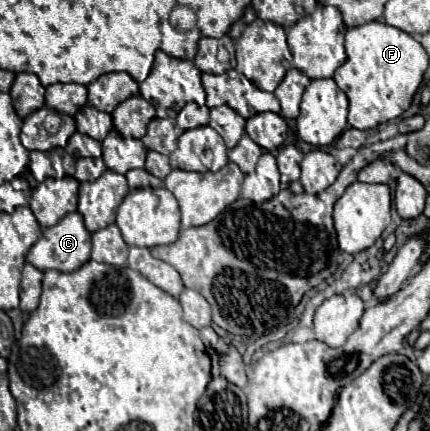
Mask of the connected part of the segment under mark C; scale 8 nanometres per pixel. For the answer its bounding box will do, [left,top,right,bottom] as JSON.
[27,213,91,273]

